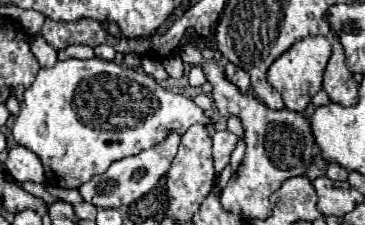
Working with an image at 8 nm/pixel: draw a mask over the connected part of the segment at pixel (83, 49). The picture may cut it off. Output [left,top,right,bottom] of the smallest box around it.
[59,44,93,60]

